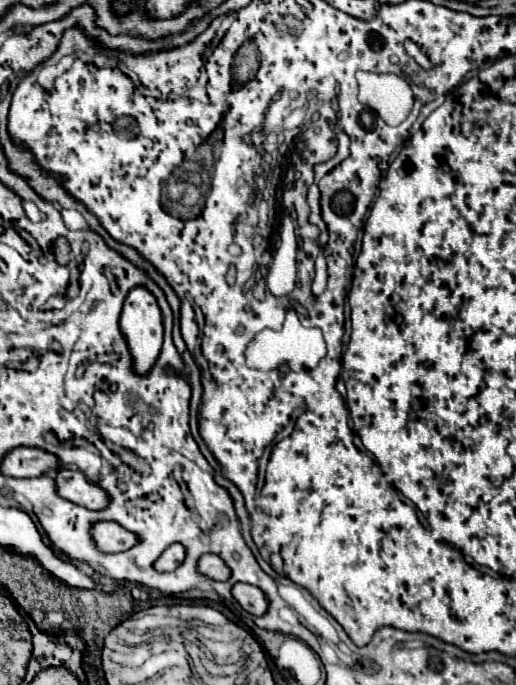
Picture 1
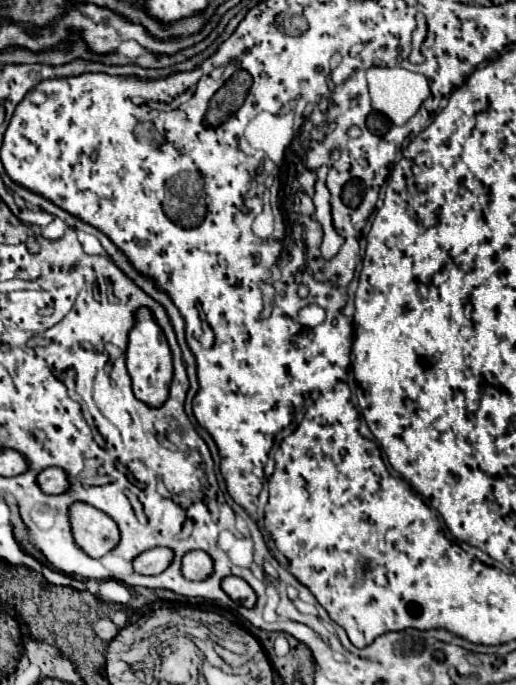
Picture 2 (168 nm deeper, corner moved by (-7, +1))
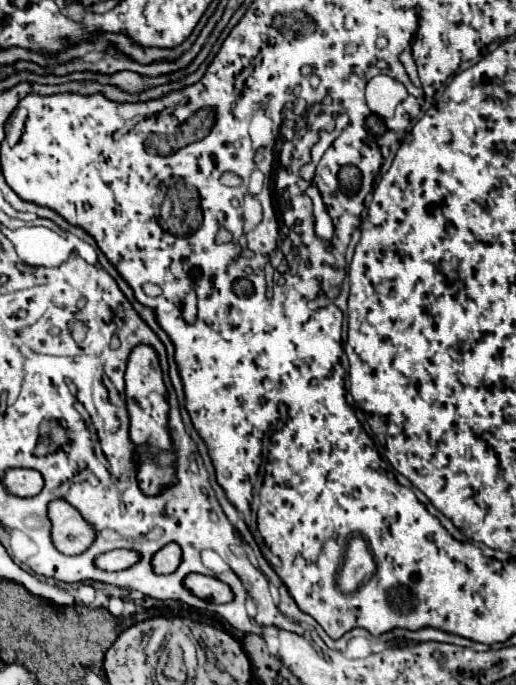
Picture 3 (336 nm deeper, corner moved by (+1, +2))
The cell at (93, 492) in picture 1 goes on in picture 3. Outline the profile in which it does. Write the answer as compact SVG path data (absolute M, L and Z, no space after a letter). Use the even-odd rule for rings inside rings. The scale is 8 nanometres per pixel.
M12 468L4 476L4 484L8 492L14 496L36 496L44 488L44 478L40 472L30 468Z

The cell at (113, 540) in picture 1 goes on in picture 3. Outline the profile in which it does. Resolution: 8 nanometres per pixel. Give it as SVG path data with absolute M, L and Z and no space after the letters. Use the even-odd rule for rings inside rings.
M52 500L48 516L52 520L52 542L62 554L82 554L96 540L94 526L66 500Z

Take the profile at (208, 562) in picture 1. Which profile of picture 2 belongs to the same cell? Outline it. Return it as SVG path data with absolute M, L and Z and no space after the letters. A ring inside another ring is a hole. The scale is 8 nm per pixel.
M188 551L182 557L182 575L190 581L206 579L212 573L212 559L204 551Z

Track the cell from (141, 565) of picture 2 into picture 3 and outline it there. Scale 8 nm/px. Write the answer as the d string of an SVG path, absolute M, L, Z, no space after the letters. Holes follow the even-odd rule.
M112 550L96 558L96 566L102 570L126 570L140 562L140 554L134 550Z

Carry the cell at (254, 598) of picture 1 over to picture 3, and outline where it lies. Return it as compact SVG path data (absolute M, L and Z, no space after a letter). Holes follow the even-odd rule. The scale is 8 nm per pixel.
M192 574L192 576L188 576L184 580L184 584L196 596L200 596L204 600L214 600L216 604L226 604L226 602L232 602L234 600L234 594L232 594L230 586L224 584L222 580L214 578L214 576Z

